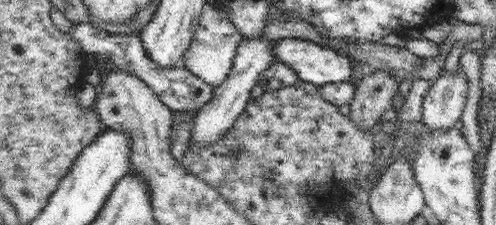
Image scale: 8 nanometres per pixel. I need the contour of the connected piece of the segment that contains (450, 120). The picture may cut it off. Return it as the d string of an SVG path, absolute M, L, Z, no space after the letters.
M459 67L455 73L445 71L423 95L421 123L429 131L447 133L453 129L455 123L461 121L467 103L467 91L469 81L463 67Z

